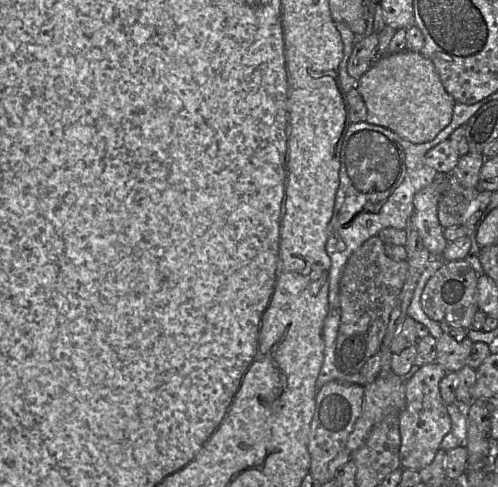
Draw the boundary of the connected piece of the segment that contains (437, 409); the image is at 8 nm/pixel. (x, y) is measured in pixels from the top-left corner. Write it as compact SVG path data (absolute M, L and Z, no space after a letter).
M434 362L419 367L405 383L406 406L399 414L399 457L403 469L419 471L429 465L440 449L442 439L451 430L451 419L439 389L439 383L447 373L441 365Z

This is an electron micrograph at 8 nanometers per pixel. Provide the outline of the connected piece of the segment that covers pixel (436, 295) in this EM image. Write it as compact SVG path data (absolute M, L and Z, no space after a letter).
M466 260L445 262L428 280L421 296L421 306L432 320L442 323L451 322L466 329L472 329L472 321L478 307L479 275Z

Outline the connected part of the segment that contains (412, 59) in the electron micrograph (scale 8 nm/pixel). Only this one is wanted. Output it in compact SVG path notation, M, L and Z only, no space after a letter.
M409 50L387 54L376 60L357 80L357 89L367 106L366 122L383 126L414 144L432 141L451 122L456 104L454 98L444 88L433 62L420 52Z

